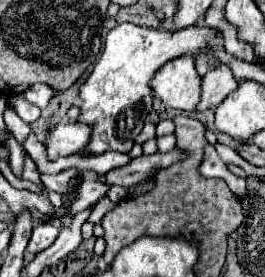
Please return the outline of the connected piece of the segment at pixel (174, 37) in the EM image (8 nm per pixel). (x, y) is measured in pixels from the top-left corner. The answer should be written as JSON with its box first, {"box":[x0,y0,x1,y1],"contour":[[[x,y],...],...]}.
{"box":[79,24,221,154],"contour":[[[119,24],[107,34],[105,50],[97,60],[91,76],[81,86],[81,116],[79,122],[93,126],[93,136],[87,154],[101,154],[105,150],[129,152],[135,136],[141,132],[145,118],[151,112],[153,88],[149,82],[165,62],[183,54],[203,54],[215,44],[221,32],[209,26],[187,26],[181,30],[145,28],[137,24]]]}

